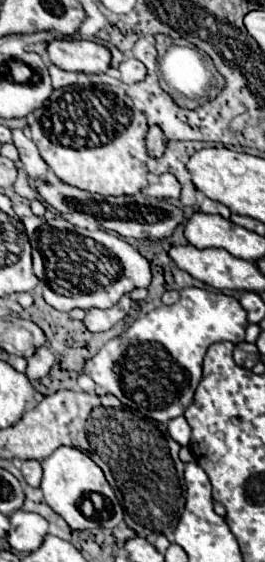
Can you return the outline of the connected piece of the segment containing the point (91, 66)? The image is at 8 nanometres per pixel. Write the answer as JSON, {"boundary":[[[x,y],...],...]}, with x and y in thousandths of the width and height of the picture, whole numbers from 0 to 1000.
{"boundary":[[[200,69],[177,77],[177,101],[245,126],[306,130],[396,130],[419,109],[389,80],[313,69]]]}

